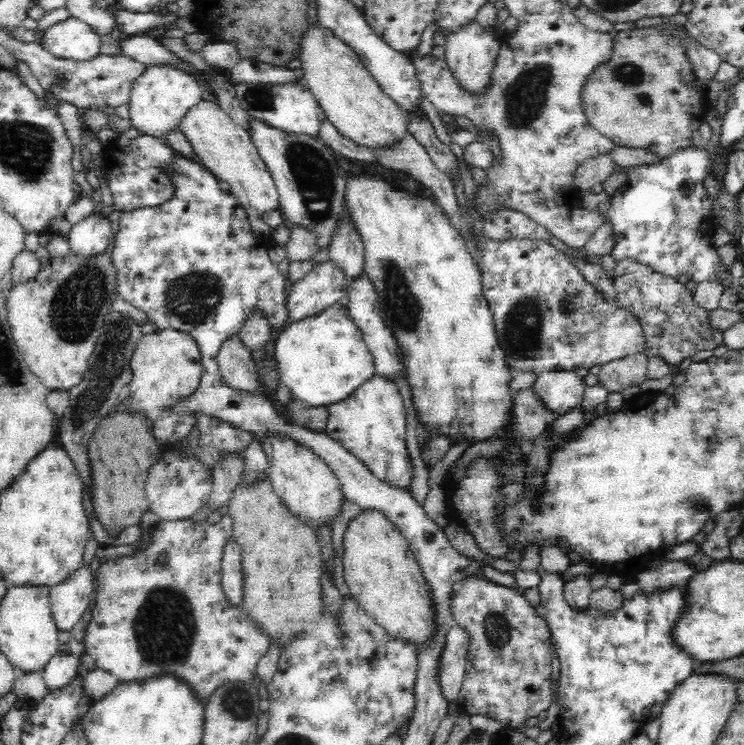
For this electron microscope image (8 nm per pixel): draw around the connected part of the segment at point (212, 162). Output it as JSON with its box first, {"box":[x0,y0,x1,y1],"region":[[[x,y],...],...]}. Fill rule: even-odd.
{"box":[180,100,280,239],"region":[[[202,100],[190,108],[190,112],[180,122],[180,130],[184,131],[184,135],[192,143],[200,163],[218,180],[224,180],[230,184],[229,192],[245,209],[251,233],[254,236],[266,236],[270,239],[272,228],[268,228],[266,223],[262,222],[260,214],[270,210],[279,210],[280,193],[251,135],[236,126],[236,123],[220,108],[218,103],[207,100]]]}

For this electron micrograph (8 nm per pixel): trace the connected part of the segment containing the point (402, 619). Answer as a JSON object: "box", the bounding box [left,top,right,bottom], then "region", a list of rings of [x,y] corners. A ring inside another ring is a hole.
{"box":[343,510,440,654],"region":[[[375,510],[352,519],[343,536],[343,570],[352,600],[396,642],[415,646],[417,654],[432,650],[440,634],[438,603],[402,533]]]}

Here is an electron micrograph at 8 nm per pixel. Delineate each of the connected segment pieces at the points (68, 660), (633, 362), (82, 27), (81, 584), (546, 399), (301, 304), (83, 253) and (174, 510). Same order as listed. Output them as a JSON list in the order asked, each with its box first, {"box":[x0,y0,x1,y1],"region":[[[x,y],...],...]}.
[{"box":[41,654,80,692],"region":[[[56,654],[52,656],[50,662],[46,664],[44,672],[41,673],[45,685],[49,692],[56,692],[62,688],[68,688],[72,684],[72,680],[77,678],[77,666],[80,662],[80,656],[72,654]]]},{"box":[598,352,649,392],"region":[[[645,352],[628,355],[601,365],[598,385],[610,392],[622,392],[632,385],[640,385],[647,379],[649,356]]]},{"box":[38,17,101,62],"region":[[[74,17],[48,28],[38,41],[52,56],[64,60],[84,62],[101,55],[101,36]]]},{"box":[49,565,95,632],"region":[[[83,565],[76,576],[49,590],[51,615],[58,630],[70,632],[80,622],[84,610],[90,604],[88,600],[93,588],[94,569],[95,566]]]},{"box":[531,371,586,418],"region":[[[570,371],[542,372],[531,385],[532,394],[544,409],[559,418],[579,406],[586,388],[584,378]]]},{"box":[287,261,350,323],"region":[[[331,261],[316,265],[304,278],[289,285],[287,294],[287,312],[291,323],[312,319],[322,315],[328,308],[335,306],[343,297],[348,296],[350,285],[340,269],[336,269]]]},{"box":[69,214,114,258],"region":[[[92,214],[84,220],[72,225],[69,242],[69,255],[73,258],[96,258],[110,246],[110,238],[114,236],[113,223],[108,219]]]},{"box":[145,451,212,524],"region":[[[170,451],[150,468],[145,482],[145,495],[149,504],[149,511],[156,514],[159,524],[192,519],[192,516],[200,508],[208,505],[212,485],[212,473],[197,466],[193,460],[184,462],[177,456],[177,452]]]}]

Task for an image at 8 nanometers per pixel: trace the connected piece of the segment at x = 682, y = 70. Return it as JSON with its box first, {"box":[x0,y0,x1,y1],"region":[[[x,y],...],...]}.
{"box":[582,27,706,158],"region":[[[636,27],[624,30],[614,37],[612,62],[608,62],[606,66],[600,66],[586,84],[584,94],[582,94],[582,105],[588,113],[590,123],[612,139],[615,145],[646,148],[662,158],[688,148],[703,149],[706,140],[702,139],[698,133],[698,126],[696,128],[680,128],[680,124],[692,126],[692,124],[688,124],[690,122],[688,114],[692,114],[694,106],[700,106],[700,95],[681,82],[682,80],[692,81],[693,77],[692,68],[685,59],[683,48],[675,40],[666,38],[665,33],[662,33],[660,29]]]}

